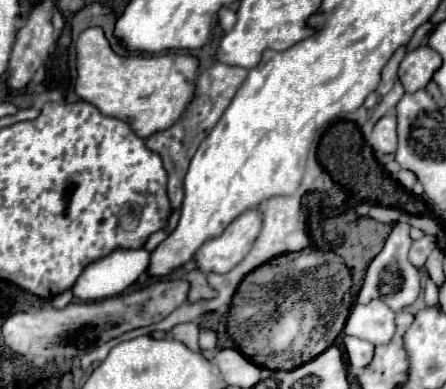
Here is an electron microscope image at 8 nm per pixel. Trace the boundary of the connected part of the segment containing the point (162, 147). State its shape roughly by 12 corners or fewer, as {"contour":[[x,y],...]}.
{"contour":[[212,64],[172,128],[146,140],[164,162],[168,198],[182,180],[198,144],[238,92],[246,68]]}

